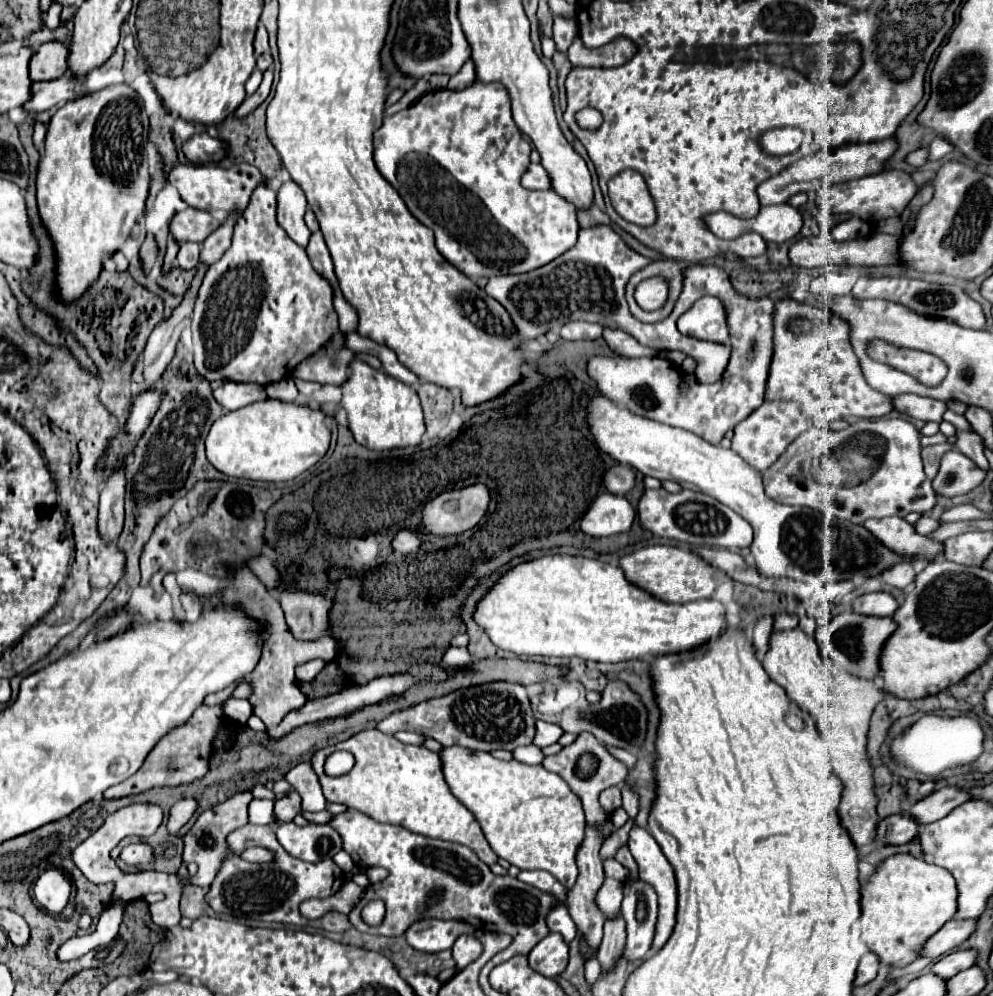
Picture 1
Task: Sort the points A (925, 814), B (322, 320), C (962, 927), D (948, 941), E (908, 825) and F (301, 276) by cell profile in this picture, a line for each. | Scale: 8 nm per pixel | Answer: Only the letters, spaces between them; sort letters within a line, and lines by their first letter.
A
B F
C D
E

